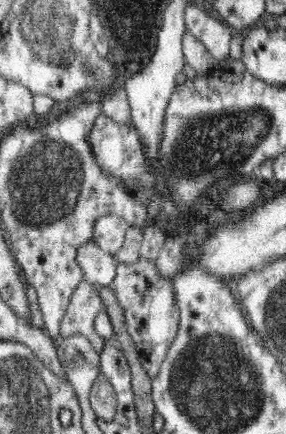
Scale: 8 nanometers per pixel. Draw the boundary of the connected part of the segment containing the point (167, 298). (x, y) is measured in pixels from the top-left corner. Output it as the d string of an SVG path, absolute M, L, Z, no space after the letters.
M139 258L134 264L116 263L116 275L111 289L115 291L117 302L125 312L126 326L143 368L150 378L157 377L179 329L180 312L173 281L165 280L157 272L155 261Z

